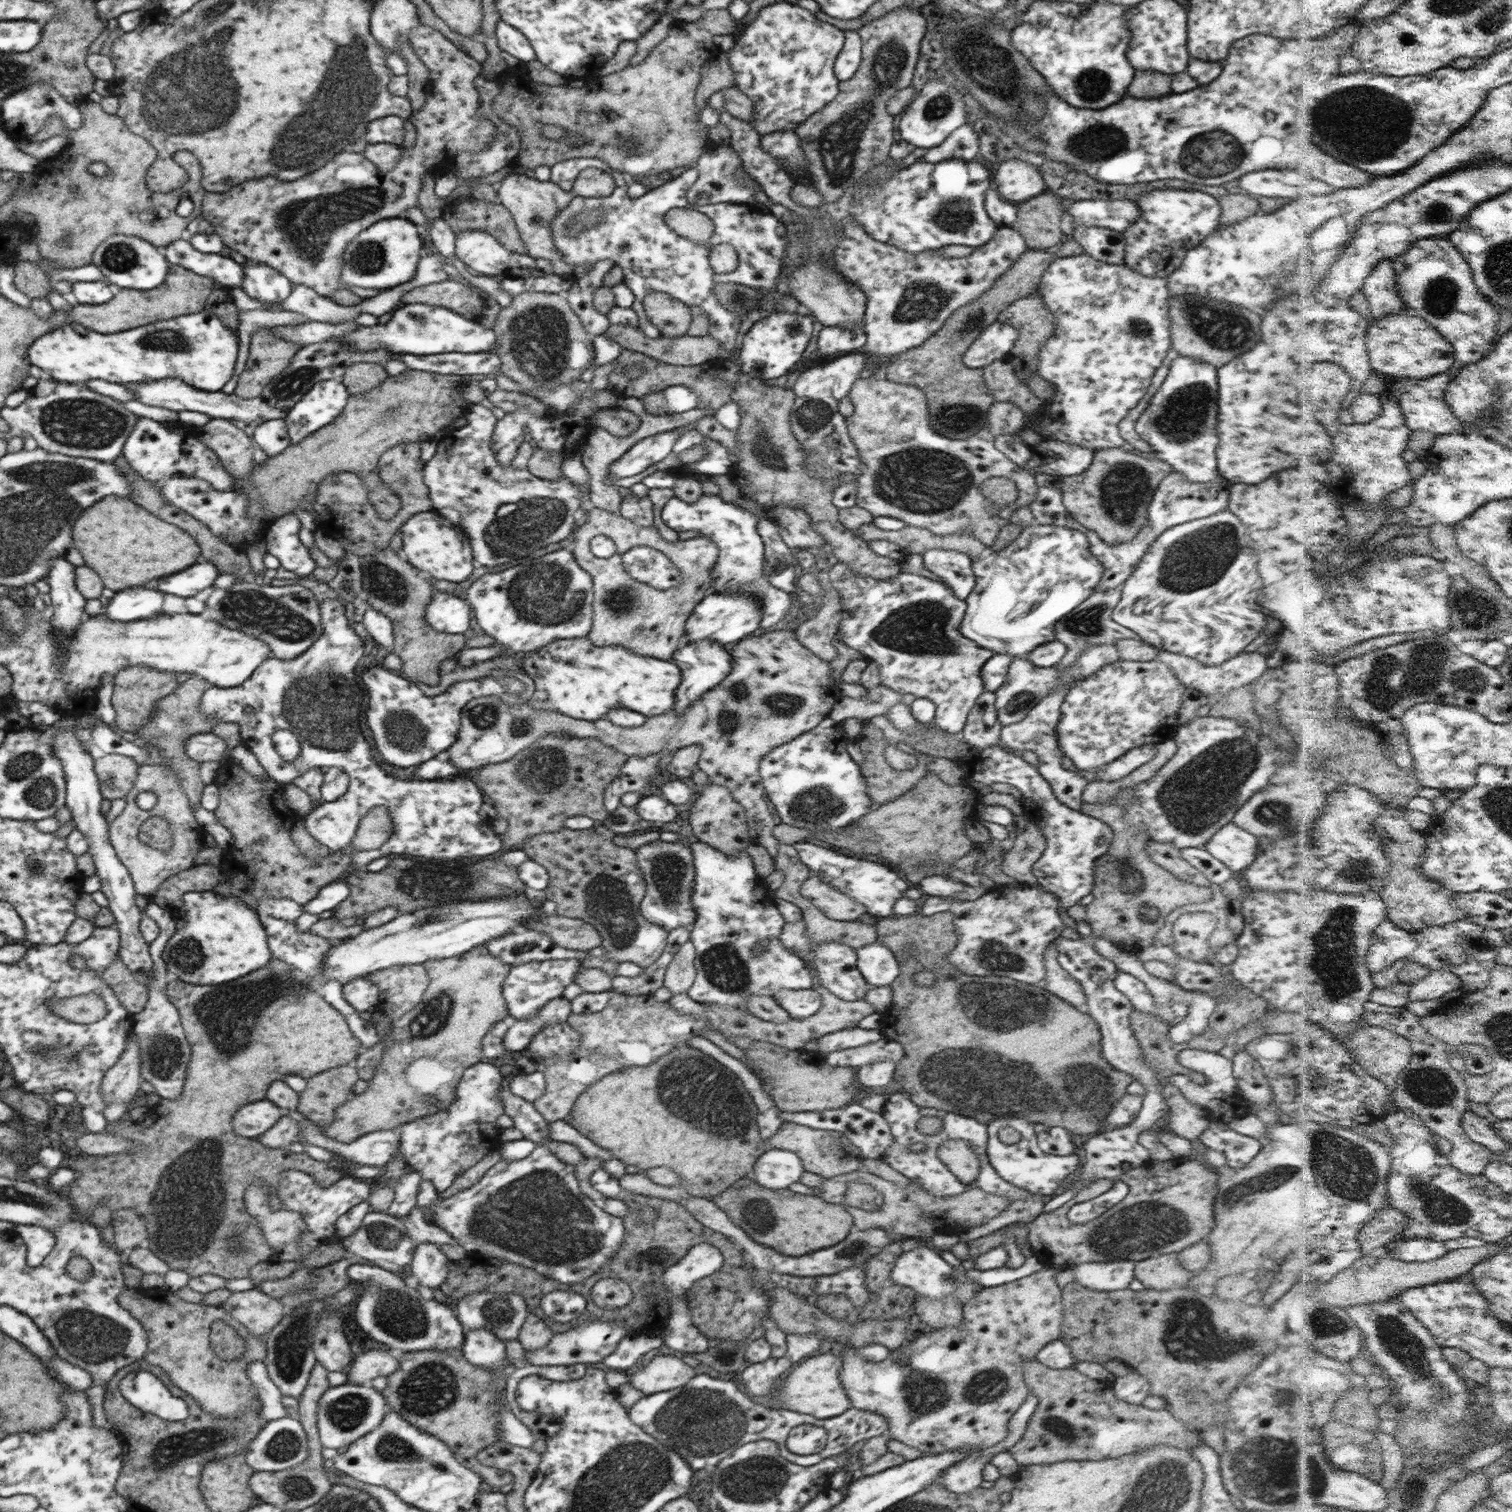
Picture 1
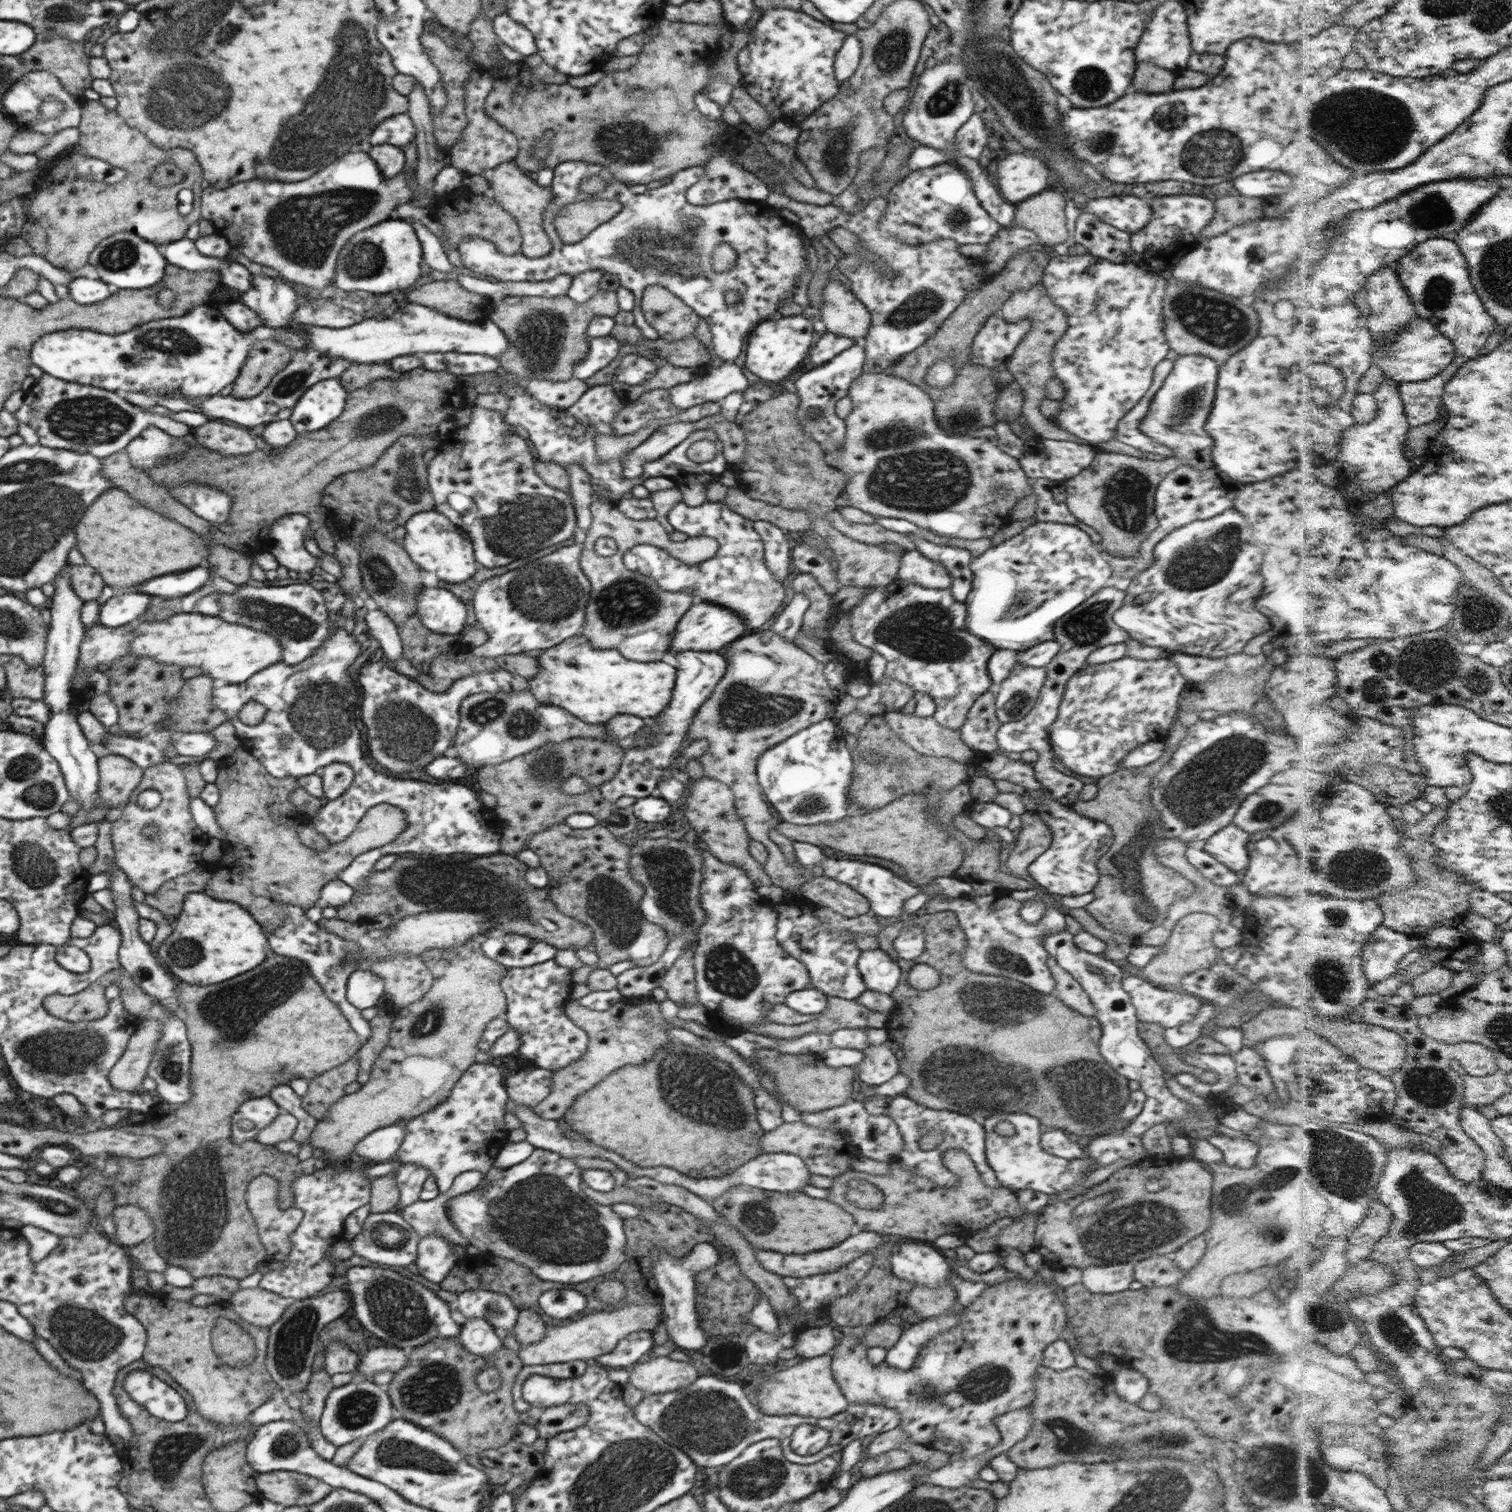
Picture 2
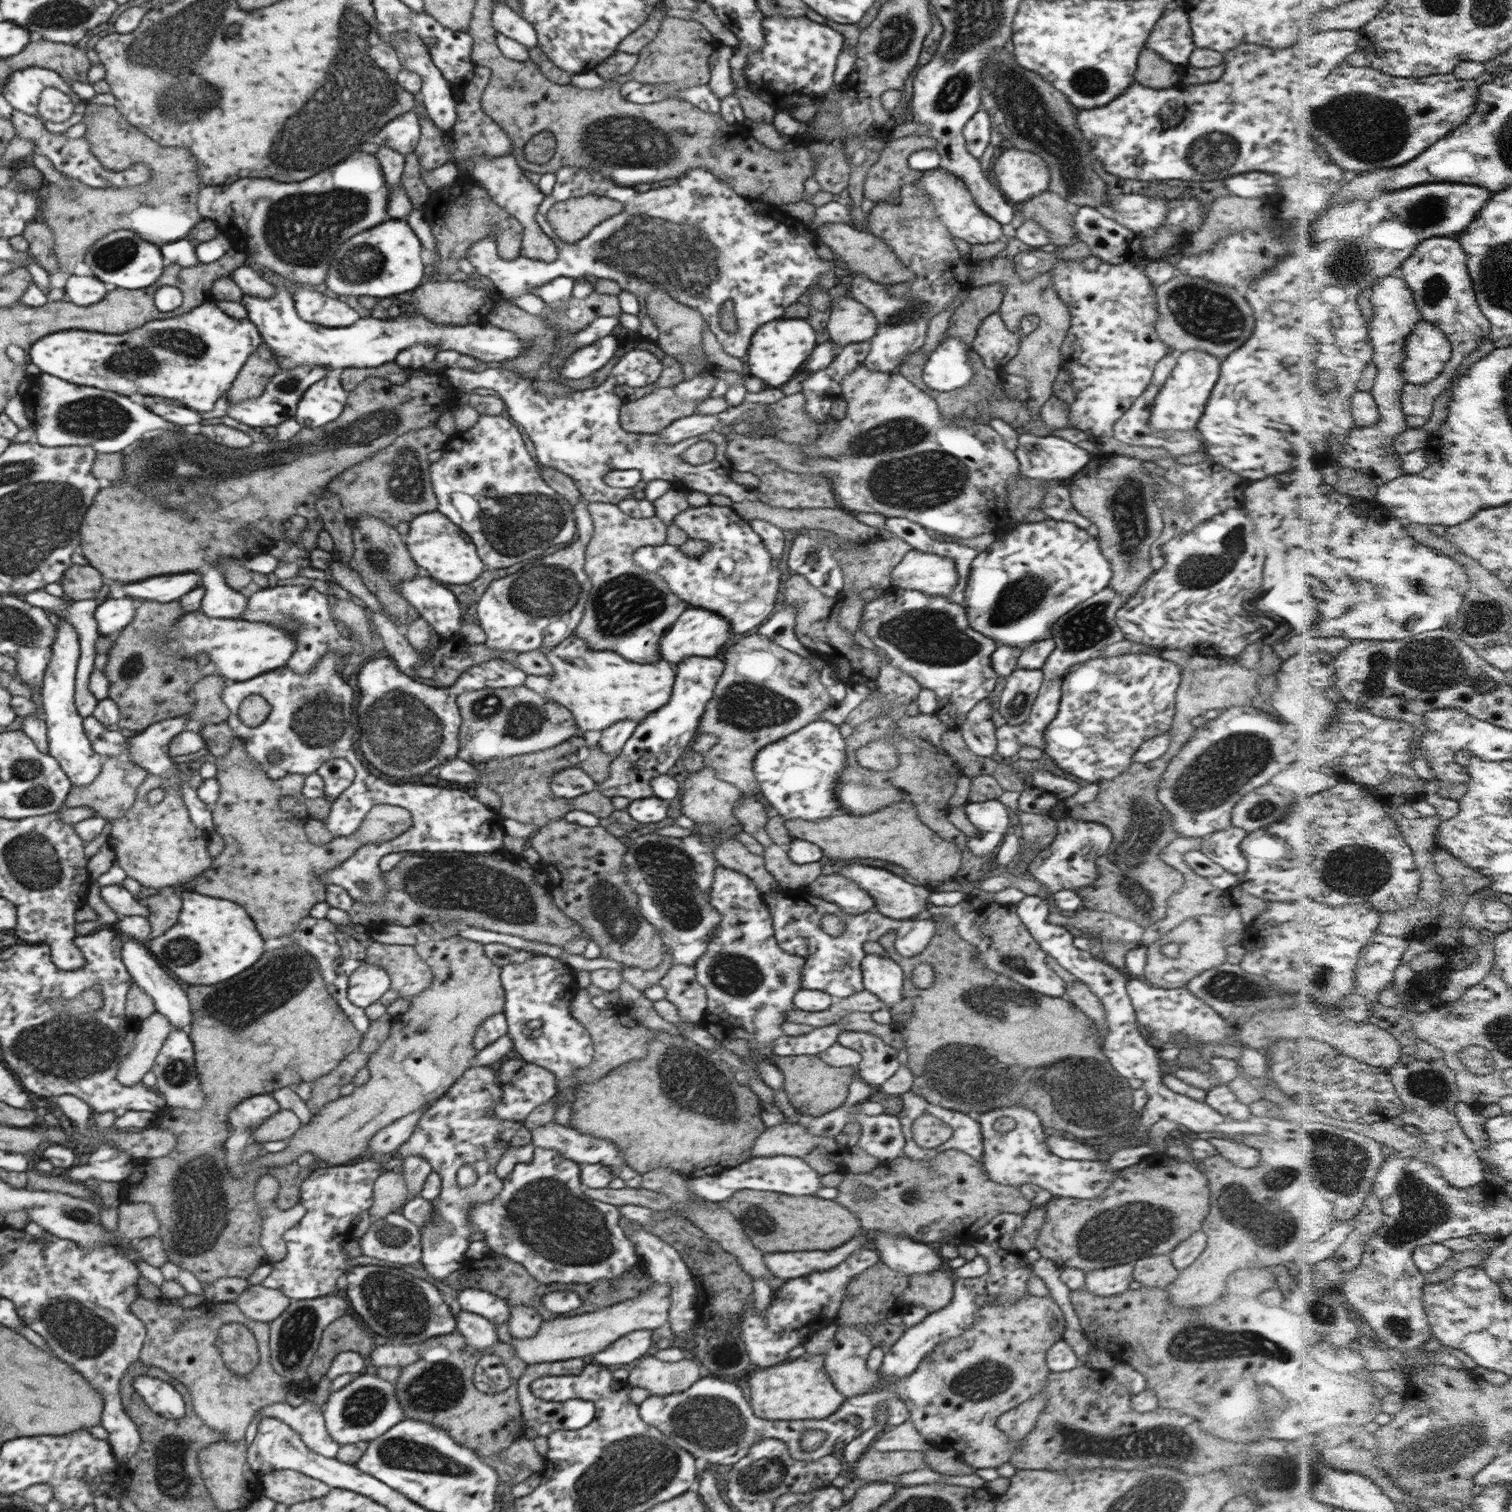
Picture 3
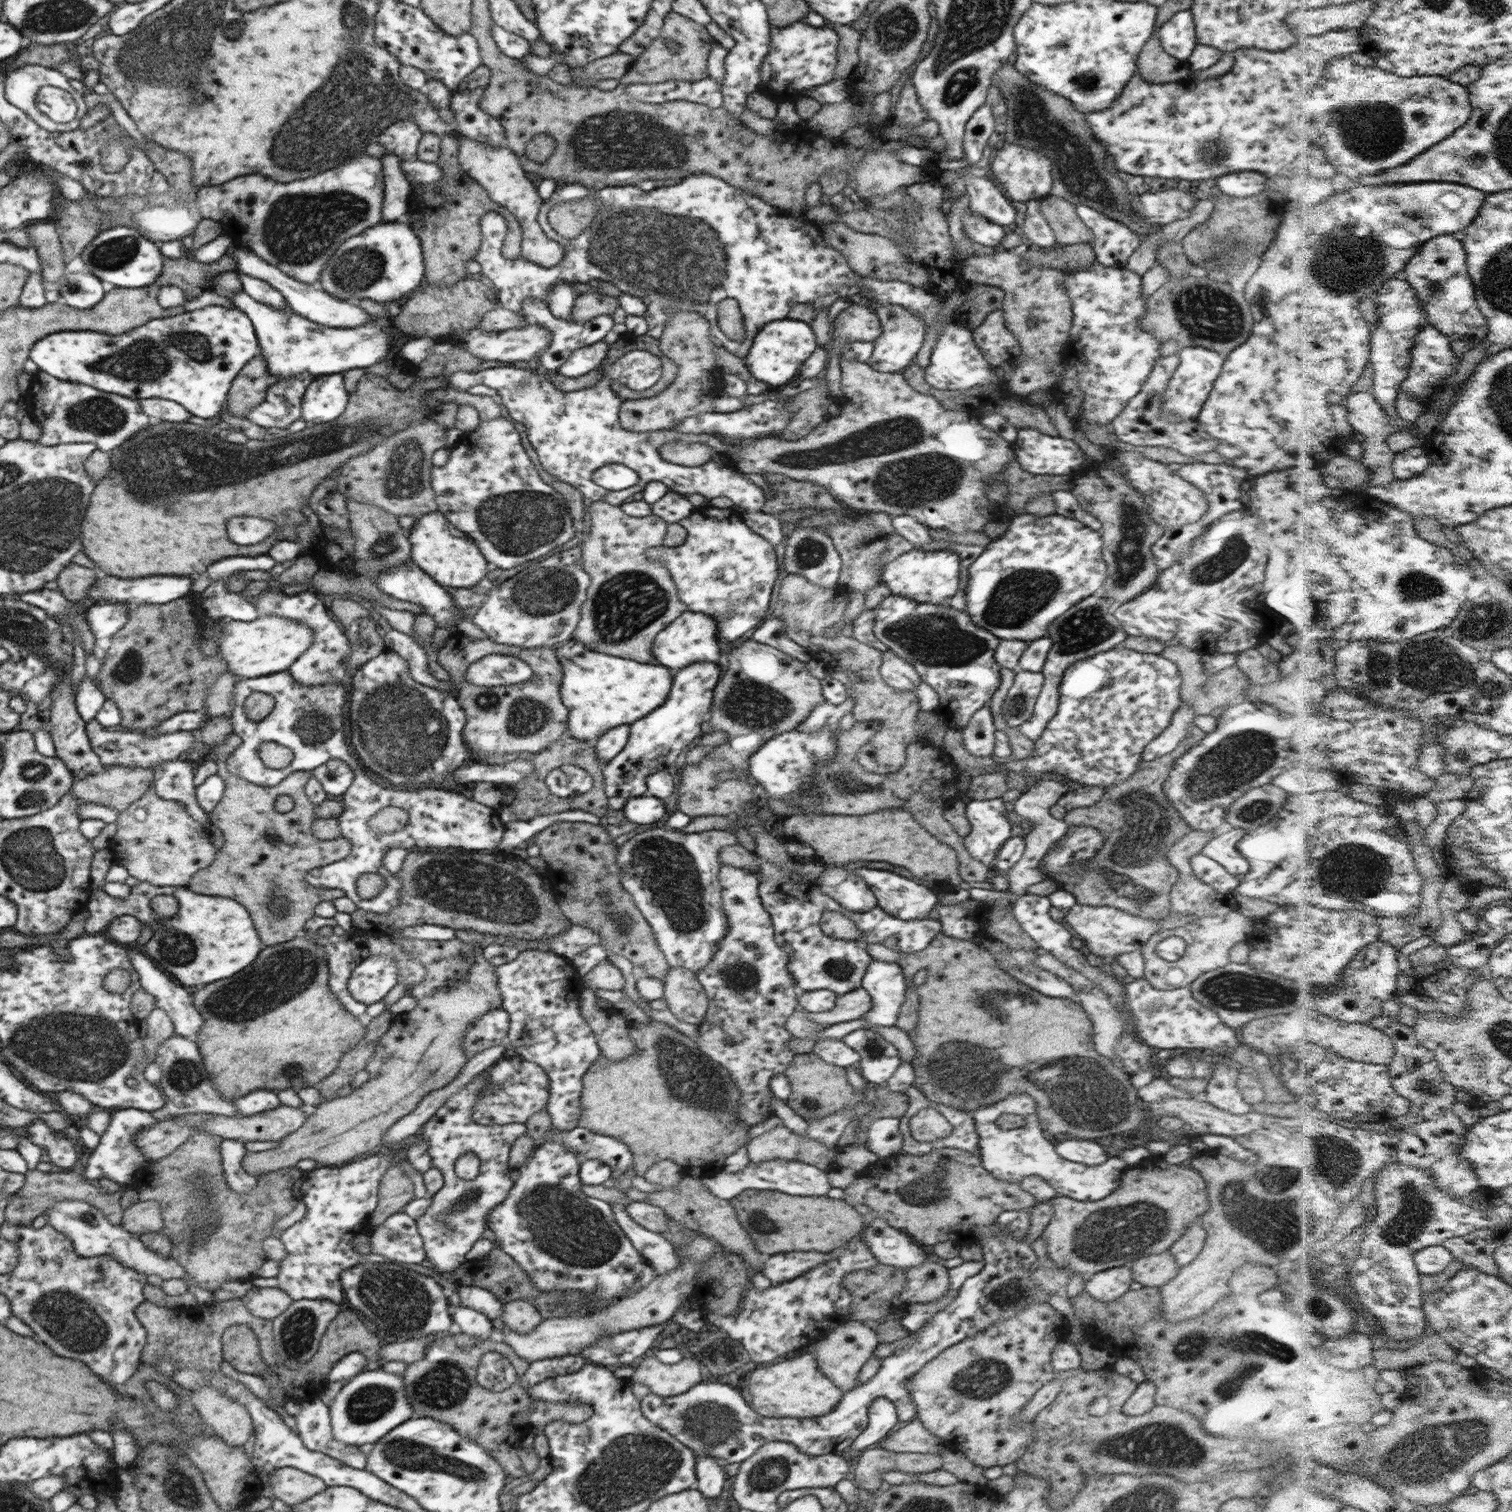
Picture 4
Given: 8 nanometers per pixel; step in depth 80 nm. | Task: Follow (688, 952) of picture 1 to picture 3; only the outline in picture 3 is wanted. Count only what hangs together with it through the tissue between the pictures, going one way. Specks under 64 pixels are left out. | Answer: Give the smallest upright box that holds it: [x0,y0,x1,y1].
[658,964,707,1021]

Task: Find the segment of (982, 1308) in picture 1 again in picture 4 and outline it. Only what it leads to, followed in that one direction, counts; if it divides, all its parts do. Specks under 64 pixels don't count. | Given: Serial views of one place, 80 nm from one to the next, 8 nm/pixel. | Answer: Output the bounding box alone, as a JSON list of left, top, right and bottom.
[804,1302,1066,1467]

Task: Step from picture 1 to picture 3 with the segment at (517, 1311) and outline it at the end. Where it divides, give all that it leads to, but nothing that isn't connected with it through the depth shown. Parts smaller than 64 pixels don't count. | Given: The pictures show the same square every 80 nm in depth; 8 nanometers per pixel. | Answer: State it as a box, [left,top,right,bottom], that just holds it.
[456,1288,509,1326]

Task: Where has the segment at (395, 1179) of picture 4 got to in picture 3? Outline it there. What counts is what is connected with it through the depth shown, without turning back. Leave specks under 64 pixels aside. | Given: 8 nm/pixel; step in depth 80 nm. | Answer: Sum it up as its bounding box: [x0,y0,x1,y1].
[368,1170,411,1220]

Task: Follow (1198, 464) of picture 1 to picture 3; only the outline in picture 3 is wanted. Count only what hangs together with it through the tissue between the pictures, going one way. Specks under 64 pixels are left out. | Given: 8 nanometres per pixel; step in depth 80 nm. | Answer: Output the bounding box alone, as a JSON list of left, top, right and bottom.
[1149,349,1219,438]

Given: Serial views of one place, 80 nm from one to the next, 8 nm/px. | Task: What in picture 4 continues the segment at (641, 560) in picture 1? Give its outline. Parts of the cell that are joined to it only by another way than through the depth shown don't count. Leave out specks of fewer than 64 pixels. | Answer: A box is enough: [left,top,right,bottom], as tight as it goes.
[645,506,779,644]

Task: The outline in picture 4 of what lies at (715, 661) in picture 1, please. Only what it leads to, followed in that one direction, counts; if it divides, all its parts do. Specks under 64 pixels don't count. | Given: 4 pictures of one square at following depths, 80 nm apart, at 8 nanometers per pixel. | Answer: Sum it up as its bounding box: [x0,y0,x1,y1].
[603,662,719,798]

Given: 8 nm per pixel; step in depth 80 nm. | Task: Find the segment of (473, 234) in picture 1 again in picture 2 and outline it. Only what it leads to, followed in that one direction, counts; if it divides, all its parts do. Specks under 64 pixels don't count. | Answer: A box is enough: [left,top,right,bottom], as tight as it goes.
[456,161,805,362]

